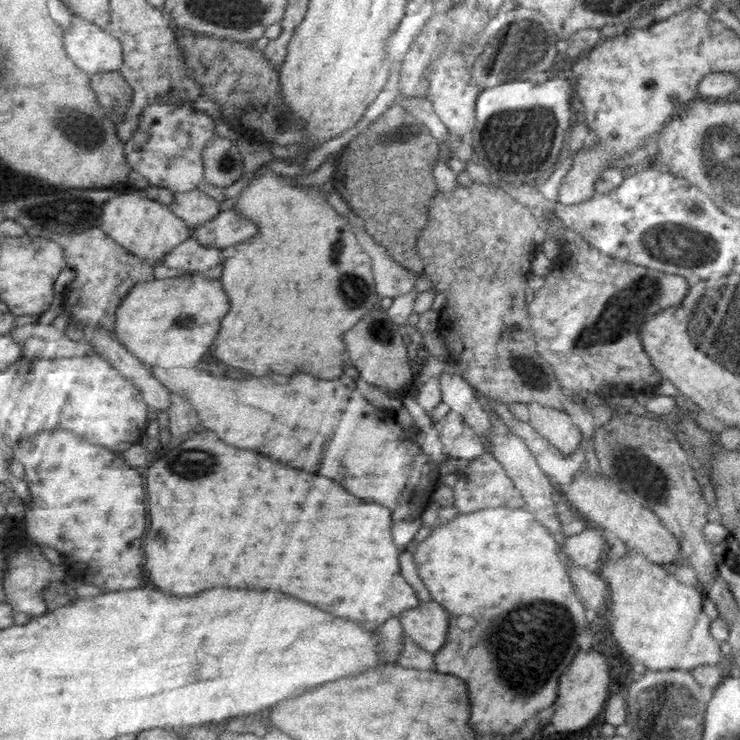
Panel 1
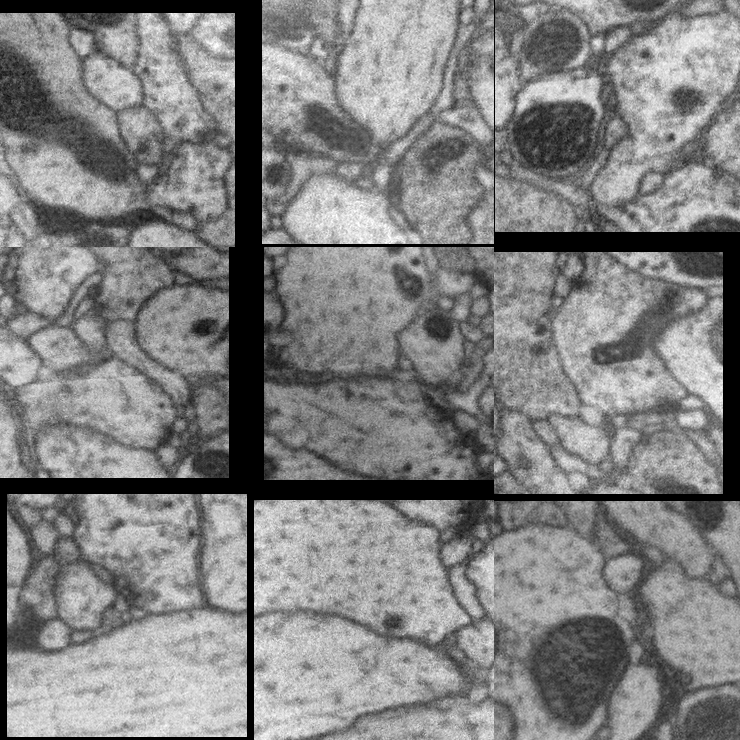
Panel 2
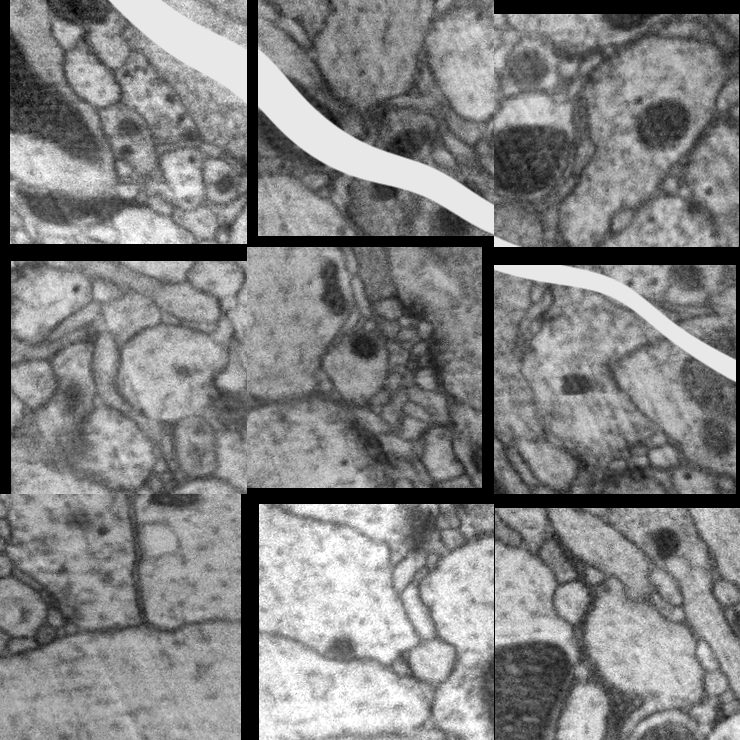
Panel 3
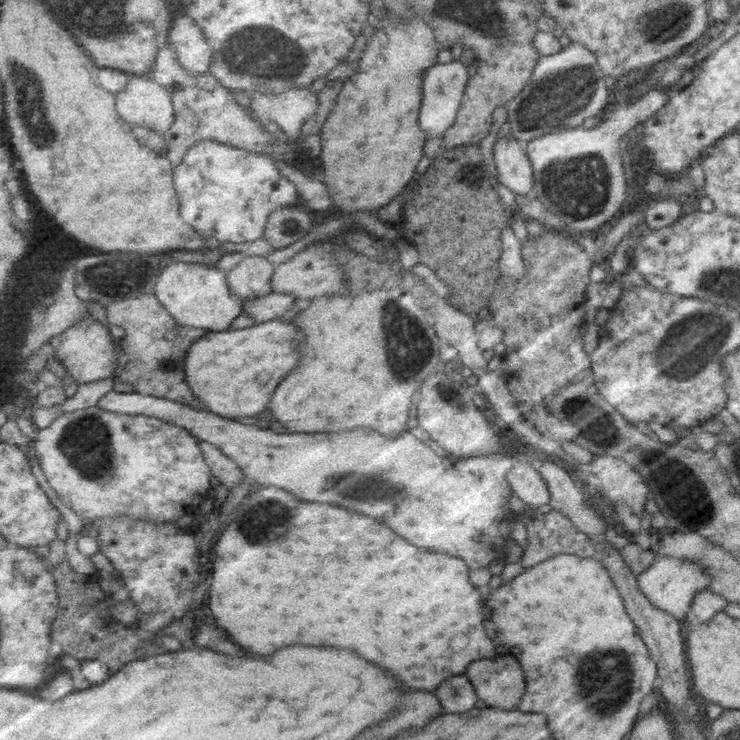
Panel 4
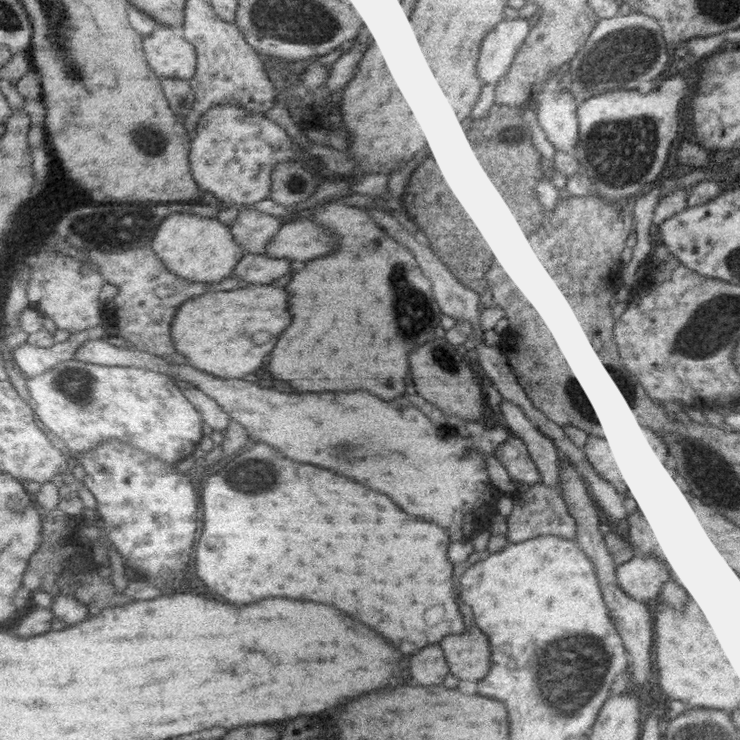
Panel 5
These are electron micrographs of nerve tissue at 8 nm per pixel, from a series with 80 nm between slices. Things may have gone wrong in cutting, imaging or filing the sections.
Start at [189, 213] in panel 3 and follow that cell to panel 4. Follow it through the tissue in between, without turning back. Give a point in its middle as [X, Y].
[253, 279]

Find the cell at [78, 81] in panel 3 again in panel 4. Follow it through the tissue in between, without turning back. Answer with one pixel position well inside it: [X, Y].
[144, 103]

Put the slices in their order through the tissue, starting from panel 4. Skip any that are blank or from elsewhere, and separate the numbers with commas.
4, 5, 1, 2, 3

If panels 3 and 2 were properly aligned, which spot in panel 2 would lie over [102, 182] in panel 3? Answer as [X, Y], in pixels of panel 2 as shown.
[118, 192]

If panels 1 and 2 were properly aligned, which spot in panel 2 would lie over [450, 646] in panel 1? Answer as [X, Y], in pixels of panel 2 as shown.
[500, 668]

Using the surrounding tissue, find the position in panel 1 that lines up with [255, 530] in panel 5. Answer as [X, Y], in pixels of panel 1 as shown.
[201, 522]

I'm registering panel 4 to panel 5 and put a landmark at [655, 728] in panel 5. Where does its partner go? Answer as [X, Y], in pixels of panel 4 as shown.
[691, 733]

